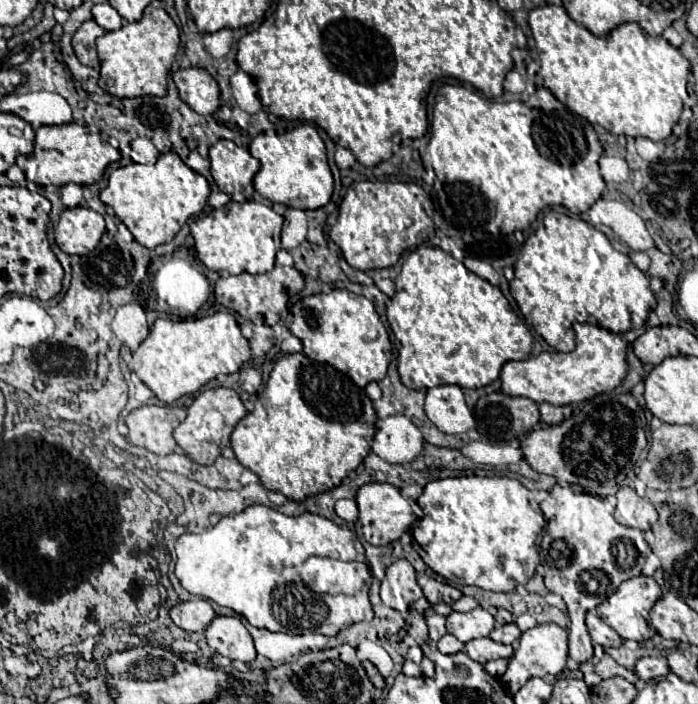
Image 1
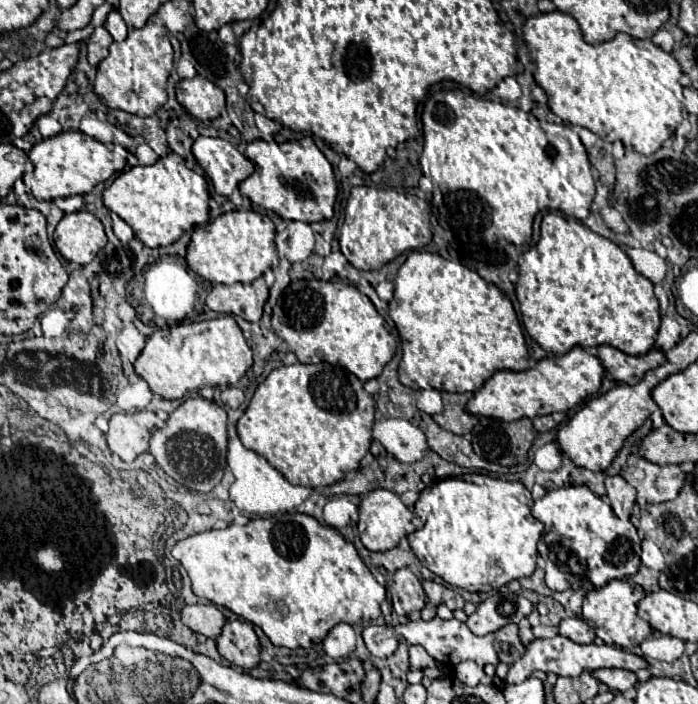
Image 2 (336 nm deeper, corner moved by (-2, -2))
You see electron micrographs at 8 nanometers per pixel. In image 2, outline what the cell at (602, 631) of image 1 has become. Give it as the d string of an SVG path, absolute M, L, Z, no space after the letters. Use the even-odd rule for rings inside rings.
M581 617L563 619L559 623L559 633L575 643L593 643L593 639L595 639L593 627L589 627Z

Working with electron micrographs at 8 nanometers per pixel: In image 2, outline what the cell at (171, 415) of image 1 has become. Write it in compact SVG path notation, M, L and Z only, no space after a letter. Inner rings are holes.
M151 411L139 413L115 413L109 419L109 431L105 433L111 453L119 455L125 463L131 463L137 455L147 451L149 437L165 423Z

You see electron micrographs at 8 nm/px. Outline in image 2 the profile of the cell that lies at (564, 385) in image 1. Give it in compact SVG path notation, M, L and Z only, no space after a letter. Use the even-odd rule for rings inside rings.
M575 347L559 357L545 357L537 361L535 367L527 371L497 371L471 399L465 407L475 417L491 417L505 423L517 421L521 417L549 415L555 411L567 413L579 403L591 399L603 379L603 367L595 355L589 355L585 349Z

